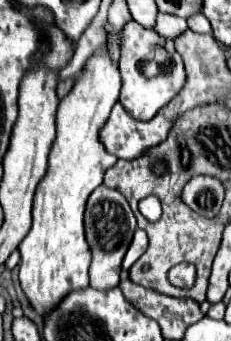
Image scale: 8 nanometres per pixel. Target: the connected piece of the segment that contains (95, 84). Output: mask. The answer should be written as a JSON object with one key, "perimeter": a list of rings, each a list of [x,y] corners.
{"perimeter":[[[104,44],[90,56],[74,88],[58,106],[56,140],[48,156],[46,176],[34,194],[32,228],[18,246],[22,254],[20,286],[42,318],[52,314],[70,292],[90,286],[88,268],[92,256],[84,238],[84,208],[92,190],[102,184],[104,172],[118,160],[98,142],[98,130],[116,104],[118,92],[120,74],[112,66],[108,46]]]}

